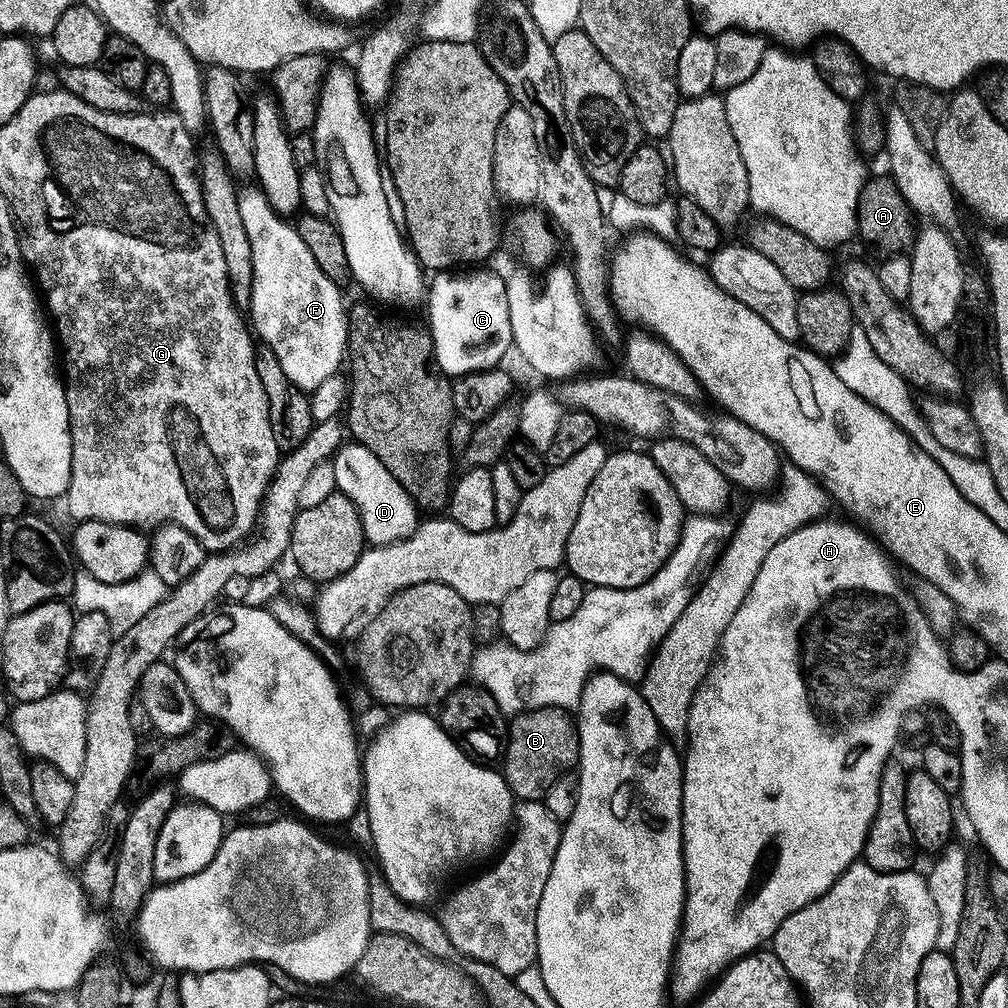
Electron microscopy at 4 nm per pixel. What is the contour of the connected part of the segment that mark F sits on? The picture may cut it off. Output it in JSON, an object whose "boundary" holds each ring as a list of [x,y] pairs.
{"boundary":[[[259,187],[239,193],[238,211],[253,248],[251,327],[259,339],[264,339],[263,347],[274,350],[286,378],[311,394],[322,382],[337,375],[340,363],[346,360],[348,308],[340,293],[341,285],[322,274],[322,266],[314,262],[306,242],[285,217],[272,209]]]}

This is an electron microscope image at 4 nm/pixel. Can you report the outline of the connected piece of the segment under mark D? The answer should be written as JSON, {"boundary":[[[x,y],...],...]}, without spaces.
{"boundary":[[[345,443],[330,462],[334,466],[337,489],[350,498],[360,512],[364,539],[369,545],[396,544],[416,529],[418,505],[413,502],[412,495],[394,478],[394,474],[390,474],[390,470],[386,470],[386,466],[382,466],[382,462],[378,462],[378,458],[374,458],[374,454],[370,454],[370,450],[366,450],[366,446]]]}

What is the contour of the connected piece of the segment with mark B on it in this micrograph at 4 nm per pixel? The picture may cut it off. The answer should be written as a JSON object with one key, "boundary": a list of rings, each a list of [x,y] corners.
{"boundary":[[[535,708],[529,712],[517,712],[508,724],[507,744],[502,751],[502,775],[517,801],[543,801],[546,790],[558,782],[560,776],[567,776],[580,762],[580,730],[573,713],[567,708]]]}

